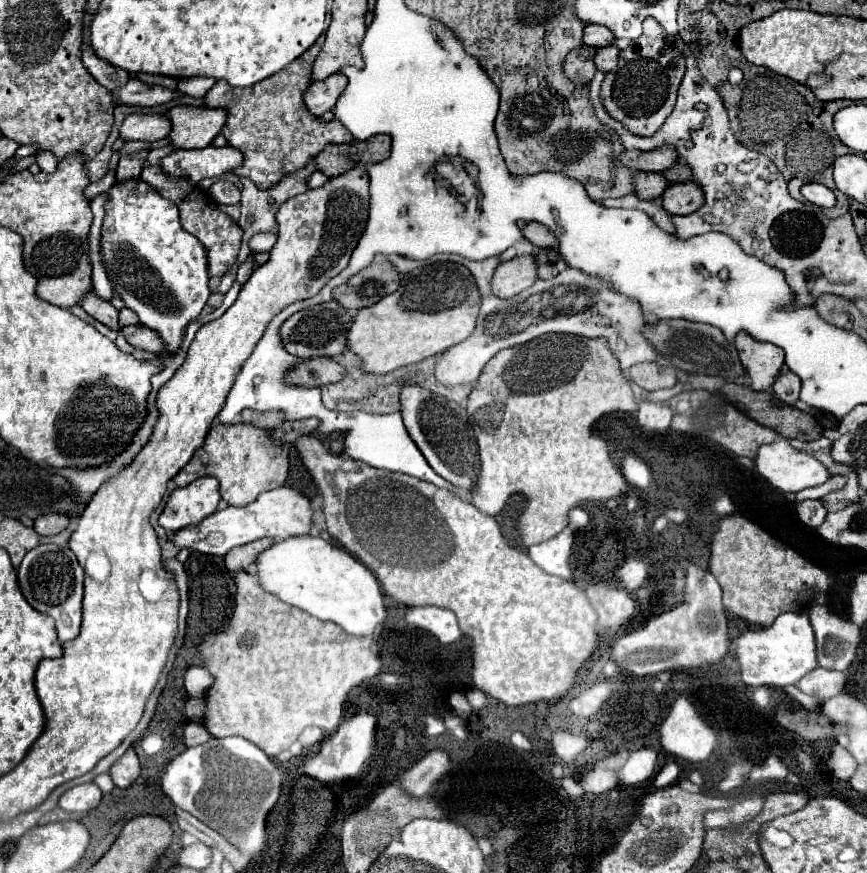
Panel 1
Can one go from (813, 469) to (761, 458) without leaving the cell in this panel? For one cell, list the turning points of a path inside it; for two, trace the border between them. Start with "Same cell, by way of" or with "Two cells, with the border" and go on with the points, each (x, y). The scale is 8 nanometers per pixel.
Same cell, by way of (775, 462)

